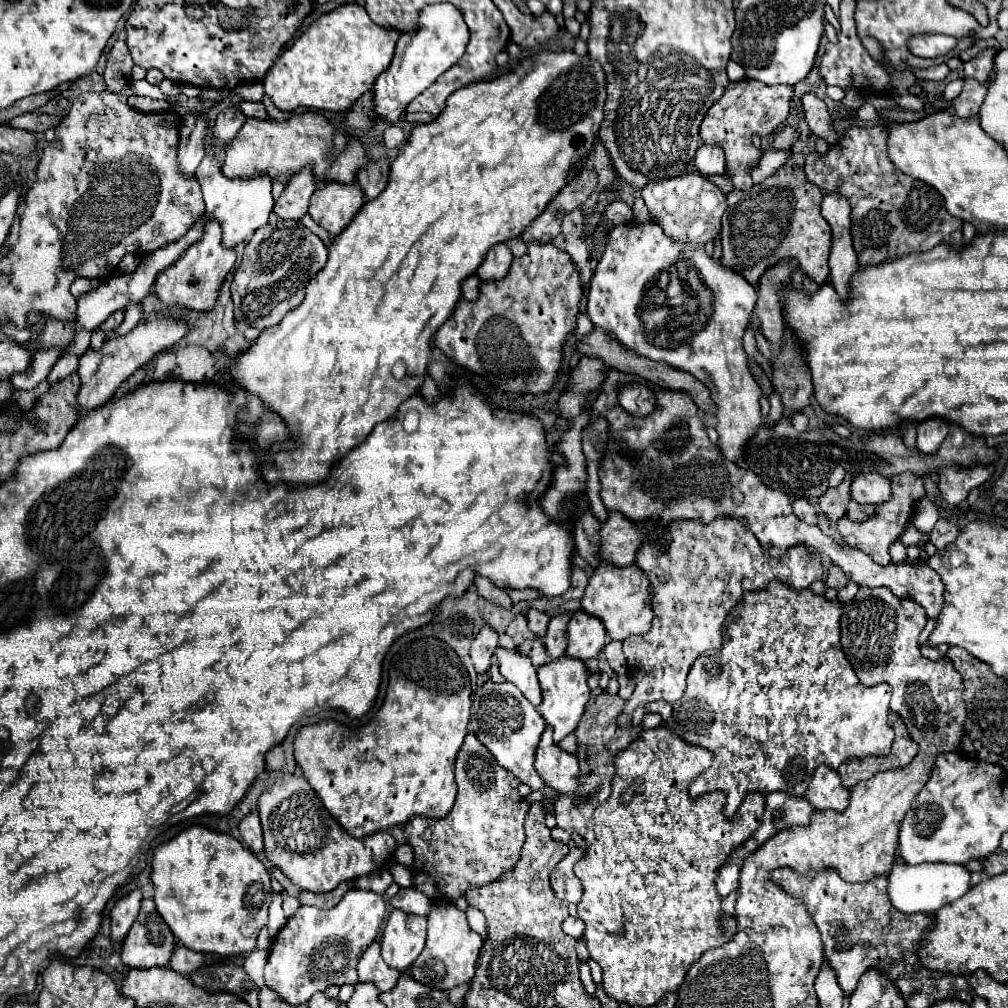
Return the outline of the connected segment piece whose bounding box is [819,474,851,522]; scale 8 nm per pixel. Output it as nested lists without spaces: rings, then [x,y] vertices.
[[[847,474],[847,478],[837,488],[829,488],[819,498],[819,508],[821,508],[821,512],[825,514],[825,518],[829,522],[837,522],[845,514],[845,508],[847,508],[849,500],[851,500],[849,484],[851,484],[851,474]]]

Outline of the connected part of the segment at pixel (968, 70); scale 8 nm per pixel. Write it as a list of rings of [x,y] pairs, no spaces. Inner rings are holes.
[[[985,48],[985,50],[981,50],[973,60],[963,62],[965,76],[975,78],[975,80],[979,80],[979,82],[985,84],[985,80],[987,80],[987,78],[991,76],[991,72],[993,72],[995,56],[997,56],[997,50],[995,50],[995,48]]]

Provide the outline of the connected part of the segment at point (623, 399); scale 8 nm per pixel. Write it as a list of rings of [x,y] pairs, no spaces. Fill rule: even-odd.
[[[627,384],[619,390],[619,404],[631,416],[647,416],[655,408],[655,394],[651,388],[641,384]]]

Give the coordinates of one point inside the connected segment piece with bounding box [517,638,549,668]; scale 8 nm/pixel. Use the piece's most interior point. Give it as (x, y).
(534, 649)

